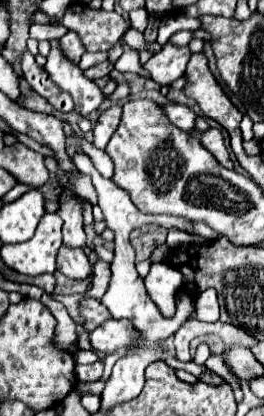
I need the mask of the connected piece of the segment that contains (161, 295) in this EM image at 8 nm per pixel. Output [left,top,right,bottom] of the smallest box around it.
[145,262,181,316]

